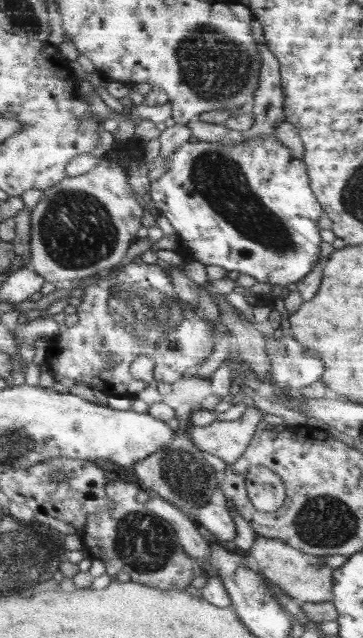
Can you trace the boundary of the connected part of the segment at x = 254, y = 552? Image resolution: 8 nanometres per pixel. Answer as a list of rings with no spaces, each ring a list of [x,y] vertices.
[[[256,534],[253,546],[244,554],[269,582],[277,585],[297,602],[332,602],[334,599],[335,570],[327,565],[325,558],[301,552],[279,538],[259,534]]]

